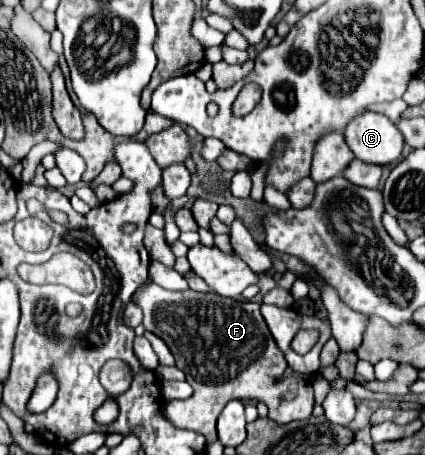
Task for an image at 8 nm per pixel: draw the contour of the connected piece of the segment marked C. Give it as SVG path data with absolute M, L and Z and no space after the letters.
M375 112L355 116L345 126L343 136L355 158L379 166L397 162L405 144L397 126L387 116Z

